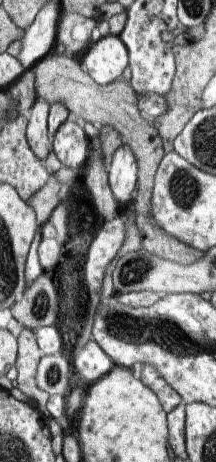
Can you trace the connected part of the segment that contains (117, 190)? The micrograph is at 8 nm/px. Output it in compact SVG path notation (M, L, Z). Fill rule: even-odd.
M121 144L108 165L109 186L113 196L121 204L122 209L127 208L135 197L135 187L138 181L138 166L135 154L131 152L131 146Z

